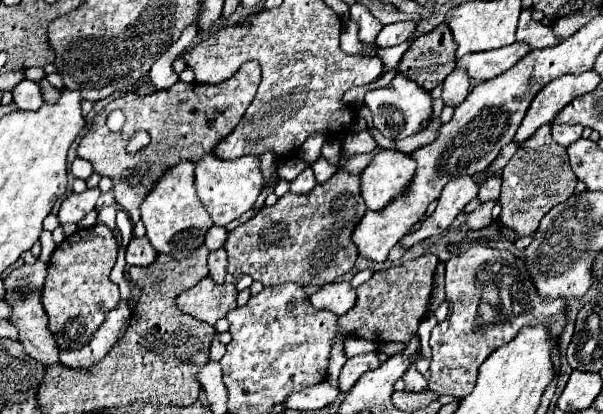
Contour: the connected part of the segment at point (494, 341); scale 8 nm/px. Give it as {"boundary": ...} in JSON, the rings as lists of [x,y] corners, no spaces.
{"boundary":[[[471,243],[463,253],[459,251],[447,261],[447,271],[445,271],[445,291],[447,291],[447,307],[449,307],[449,317],[433,327],[431,331],[431,349],[433,349],[433,359],[431,359],[431,379],[429,379],[429,389],[435,391],[437,395],[455,395],[455,397],[467,397],[477,381],[479,367],[481,363],[501,345],[509,343],[513,337],[523,327],[535,327],[545,323],[551,331],[551,337],[559,337],[569,321],[569,303],[565,299],[543,299],[527,271],[525,261],[515,257],[509,251],[501,249],[491,249],[483,247],[479,243]]]}

